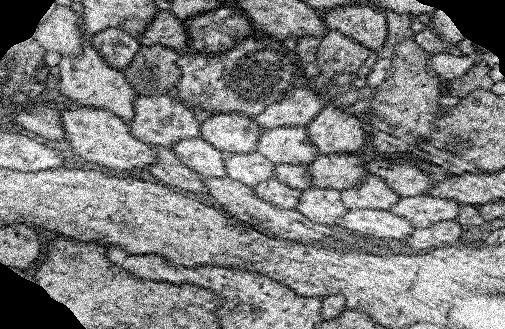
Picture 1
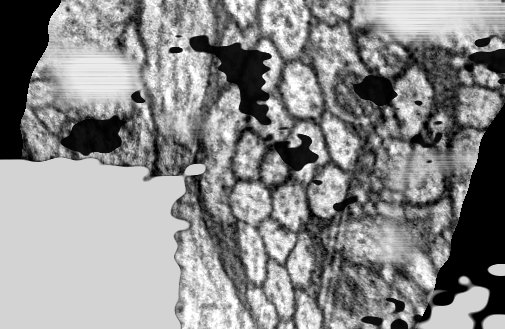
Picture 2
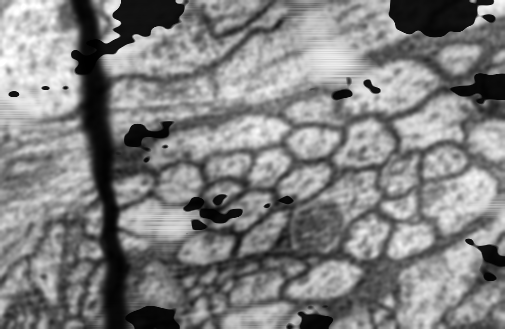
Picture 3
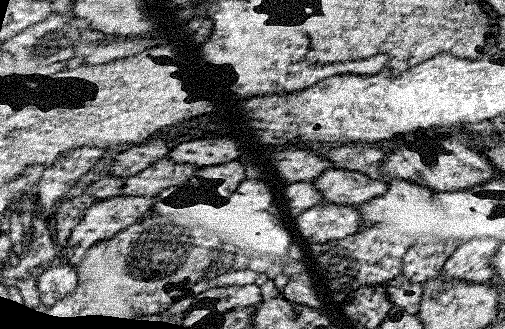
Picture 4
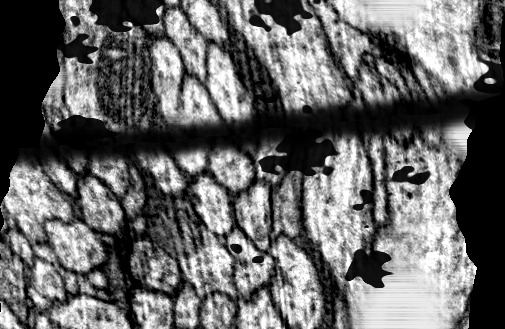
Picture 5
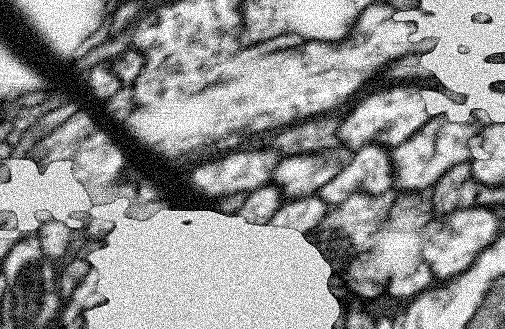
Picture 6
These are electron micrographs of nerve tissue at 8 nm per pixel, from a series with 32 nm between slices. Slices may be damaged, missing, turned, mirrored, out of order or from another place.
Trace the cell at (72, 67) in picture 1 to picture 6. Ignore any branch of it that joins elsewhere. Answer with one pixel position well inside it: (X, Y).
(450, 136)

